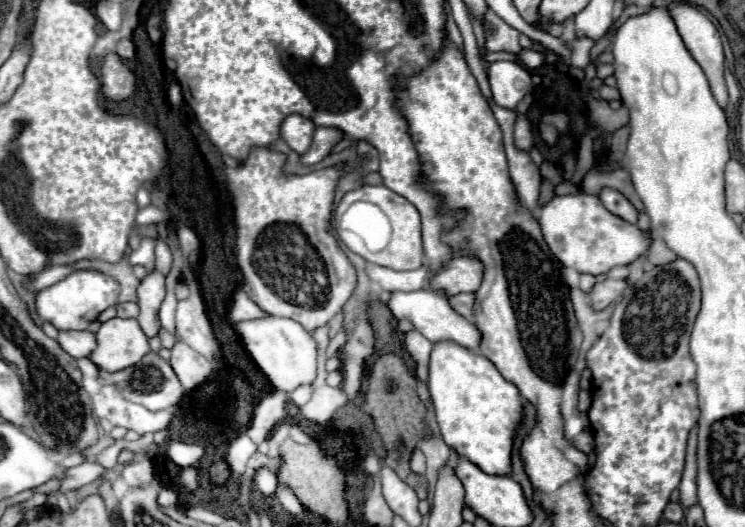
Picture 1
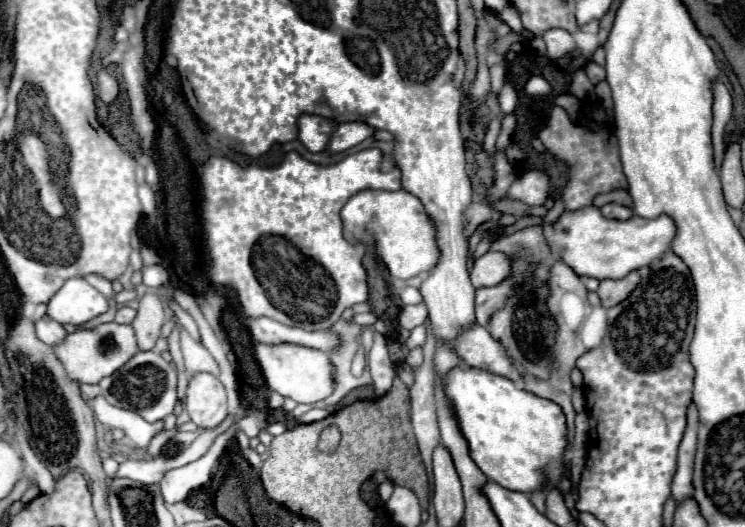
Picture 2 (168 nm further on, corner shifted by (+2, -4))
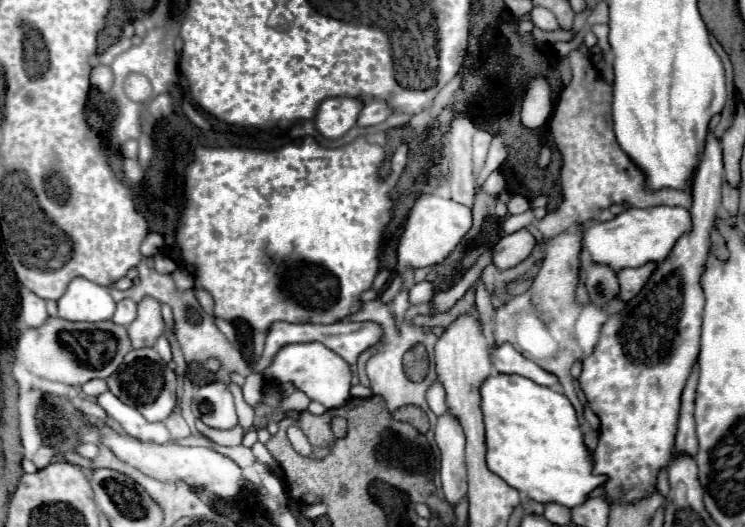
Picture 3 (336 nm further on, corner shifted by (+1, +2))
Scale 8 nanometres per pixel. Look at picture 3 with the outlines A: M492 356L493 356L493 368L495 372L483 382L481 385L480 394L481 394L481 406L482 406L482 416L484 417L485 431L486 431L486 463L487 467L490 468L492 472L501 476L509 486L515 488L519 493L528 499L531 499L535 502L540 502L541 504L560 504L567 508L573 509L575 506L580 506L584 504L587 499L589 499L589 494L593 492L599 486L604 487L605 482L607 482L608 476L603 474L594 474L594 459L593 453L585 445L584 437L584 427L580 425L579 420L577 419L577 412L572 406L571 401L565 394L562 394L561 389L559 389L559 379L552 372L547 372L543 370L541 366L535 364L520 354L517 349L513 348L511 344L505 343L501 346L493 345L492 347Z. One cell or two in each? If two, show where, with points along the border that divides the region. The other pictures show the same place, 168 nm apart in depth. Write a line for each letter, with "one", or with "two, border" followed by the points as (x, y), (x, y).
A: two, border (497, 373), (518, 374), (542, 385), (558, 388)

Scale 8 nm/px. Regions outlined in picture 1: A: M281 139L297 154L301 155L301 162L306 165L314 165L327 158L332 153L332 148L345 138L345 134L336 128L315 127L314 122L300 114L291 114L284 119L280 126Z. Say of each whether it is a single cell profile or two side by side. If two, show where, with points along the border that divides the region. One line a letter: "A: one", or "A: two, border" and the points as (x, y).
A: two, border (315, 127), (309, 148), (300, 154)

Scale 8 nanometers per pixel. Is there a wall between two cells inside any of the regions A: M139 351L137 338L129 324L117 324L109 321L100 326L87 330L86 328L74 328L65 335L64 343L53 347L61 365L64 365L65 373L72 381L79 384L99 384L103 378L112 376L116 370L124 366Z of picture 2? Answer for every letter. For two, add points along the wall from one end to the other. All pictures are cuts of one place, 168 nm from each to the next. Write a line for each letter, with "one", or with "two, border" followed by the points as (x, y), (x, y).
A: one

